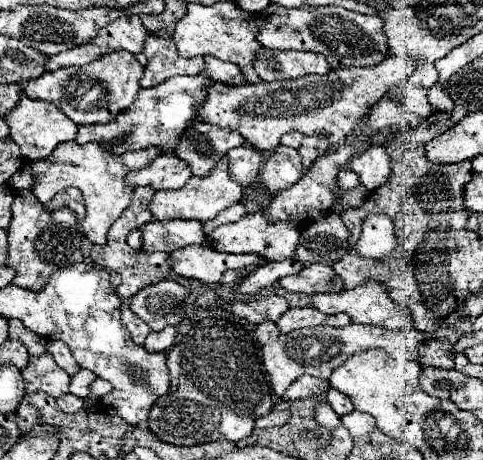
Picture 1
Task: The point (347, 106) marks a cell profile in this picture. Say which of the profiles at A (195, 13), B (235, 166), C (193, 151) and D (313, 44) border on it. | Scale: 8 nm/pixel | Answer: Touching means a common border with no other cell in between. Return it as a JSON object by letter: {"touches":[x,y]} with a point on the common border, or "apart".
{"A":{"touches":[252,83]},"B":{"touches":[254,147]},"C":{"touches":[224,127]},"D":{"touches":[360,66]}}

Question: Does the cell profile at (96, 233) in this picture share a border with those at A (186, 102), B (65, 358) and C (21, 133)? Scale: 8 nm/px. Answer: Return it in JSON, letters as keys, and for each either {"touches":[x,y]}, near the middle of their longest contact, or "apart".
{"A":{"touches":[117,155]},"B":"apart","C":{"touches":[52,151]}}

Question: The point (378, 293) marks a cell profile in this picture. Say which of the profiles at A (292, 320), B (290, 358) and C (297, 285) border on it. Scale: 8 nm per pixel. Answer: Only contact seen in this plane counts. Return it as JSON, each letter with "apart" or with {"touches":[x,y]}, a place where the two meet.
{"A":{"touches":[331,314]},"B":{"touches":[381,326]},"C":{"touches":[326,292]}}

